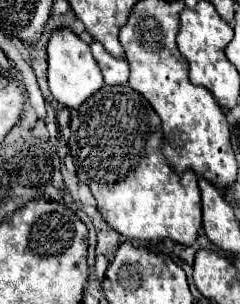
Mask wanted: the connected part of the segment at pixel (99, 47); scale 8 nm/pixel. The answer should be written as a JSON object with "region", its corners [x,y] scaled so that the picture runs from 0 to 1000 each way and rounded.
{"region":[[[379,138],[379,171],[429,237],[438,276],[521,276],[538,257],[538,211],[513,191],[471,191],[421,138]]]}

